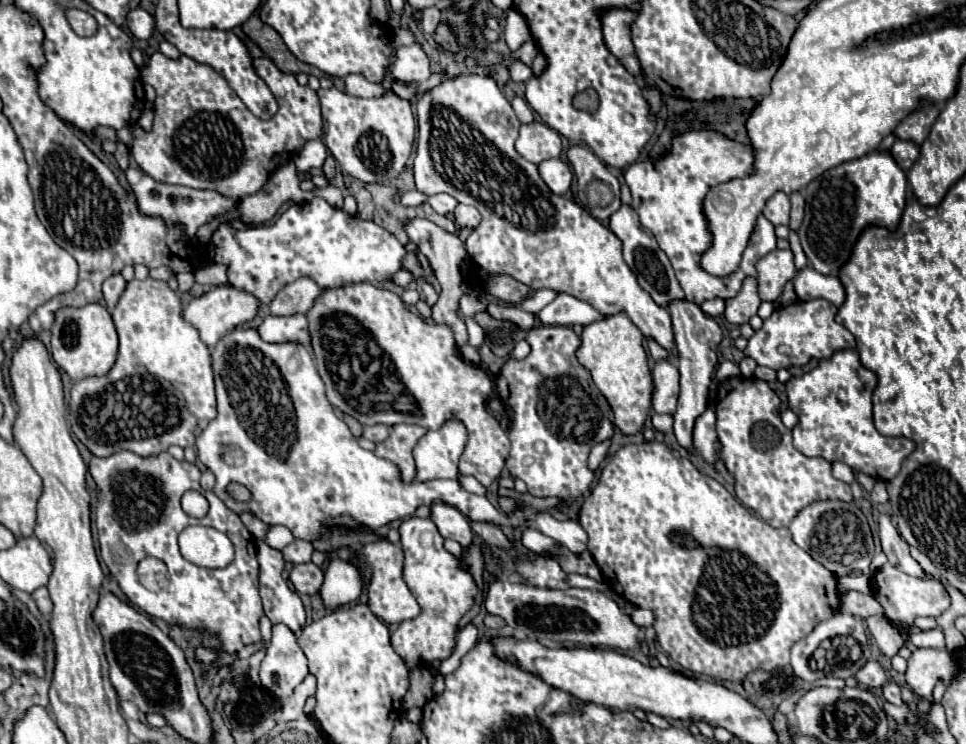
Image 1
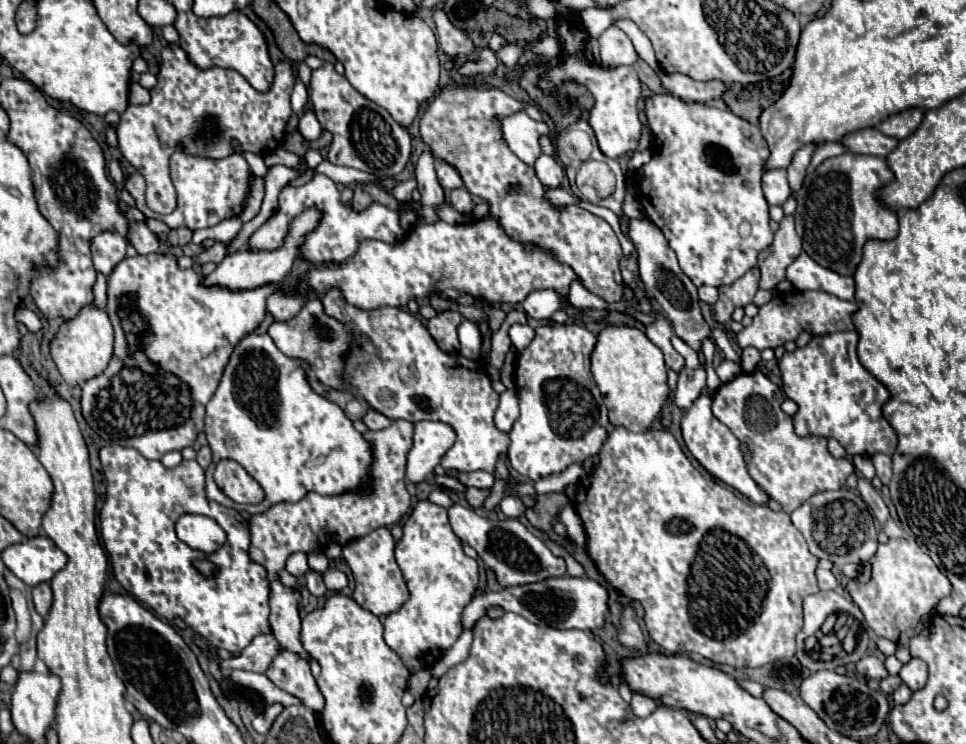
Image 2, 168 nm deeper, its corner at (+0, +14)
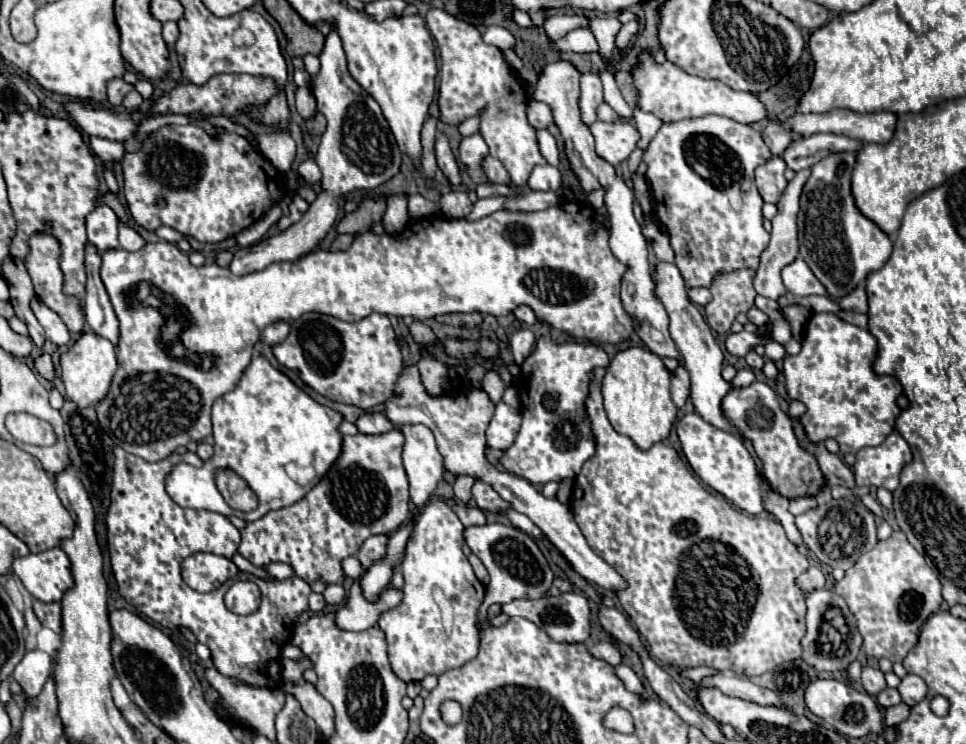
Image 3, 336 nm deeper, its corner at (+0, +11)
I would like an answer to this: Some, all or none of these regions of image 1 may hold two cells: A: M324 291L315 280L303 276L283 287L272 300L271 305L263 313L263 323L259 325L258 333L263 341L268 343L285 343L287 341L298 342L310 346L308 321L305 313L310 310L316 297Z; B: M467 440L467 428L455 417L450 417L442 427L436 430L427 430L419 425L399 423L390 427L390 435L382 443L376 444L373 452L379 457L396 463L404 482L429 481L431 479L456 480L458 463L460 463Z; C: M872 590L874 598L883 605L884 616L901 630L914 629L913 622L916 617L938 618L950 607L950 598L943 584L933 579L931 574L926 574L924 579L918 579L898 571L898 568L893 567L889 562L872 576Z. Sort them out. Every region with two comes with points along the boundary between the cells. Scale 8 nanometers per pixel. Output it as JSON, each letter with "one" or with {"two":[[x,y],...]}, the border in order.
{"A":{"two":[[266,311],[283,315],[293,313],[304,314]]},"B":{"two":[[428,430],[415,443],[411,452],[415,463],[416,479]]},"C":"one"}

